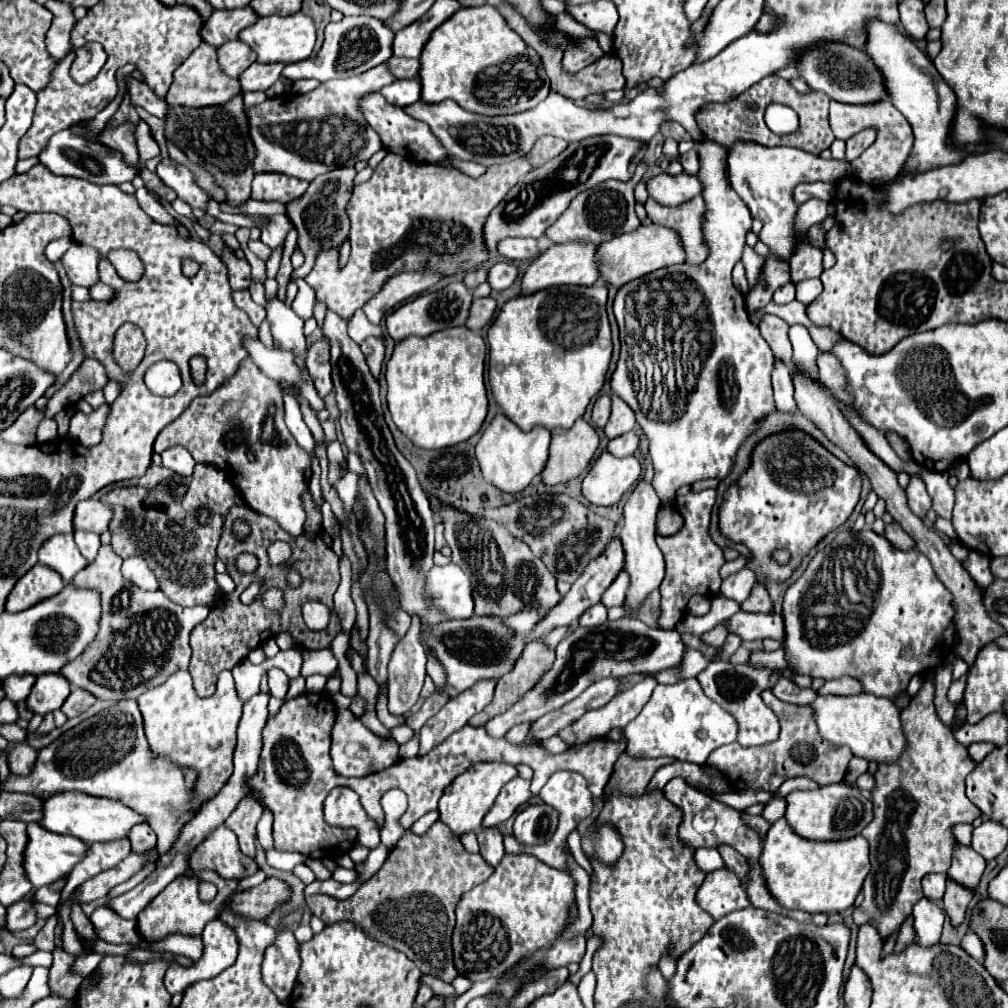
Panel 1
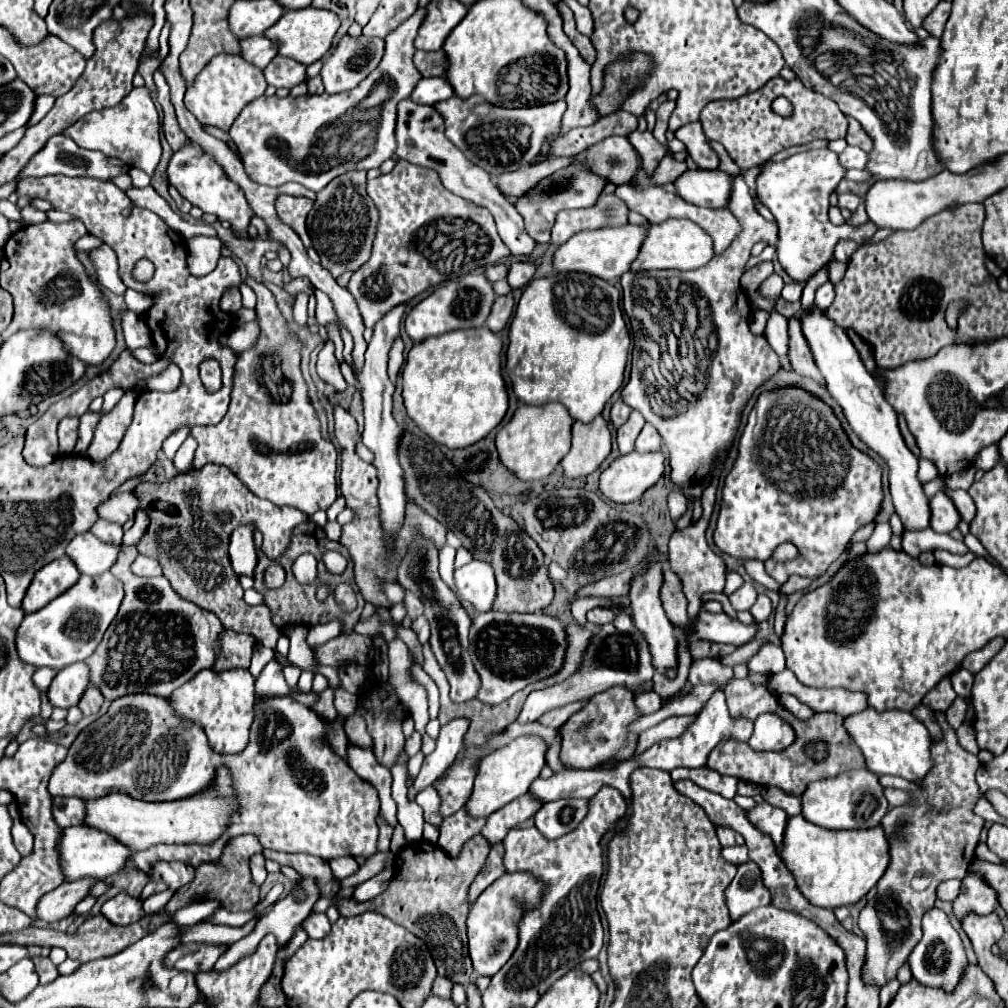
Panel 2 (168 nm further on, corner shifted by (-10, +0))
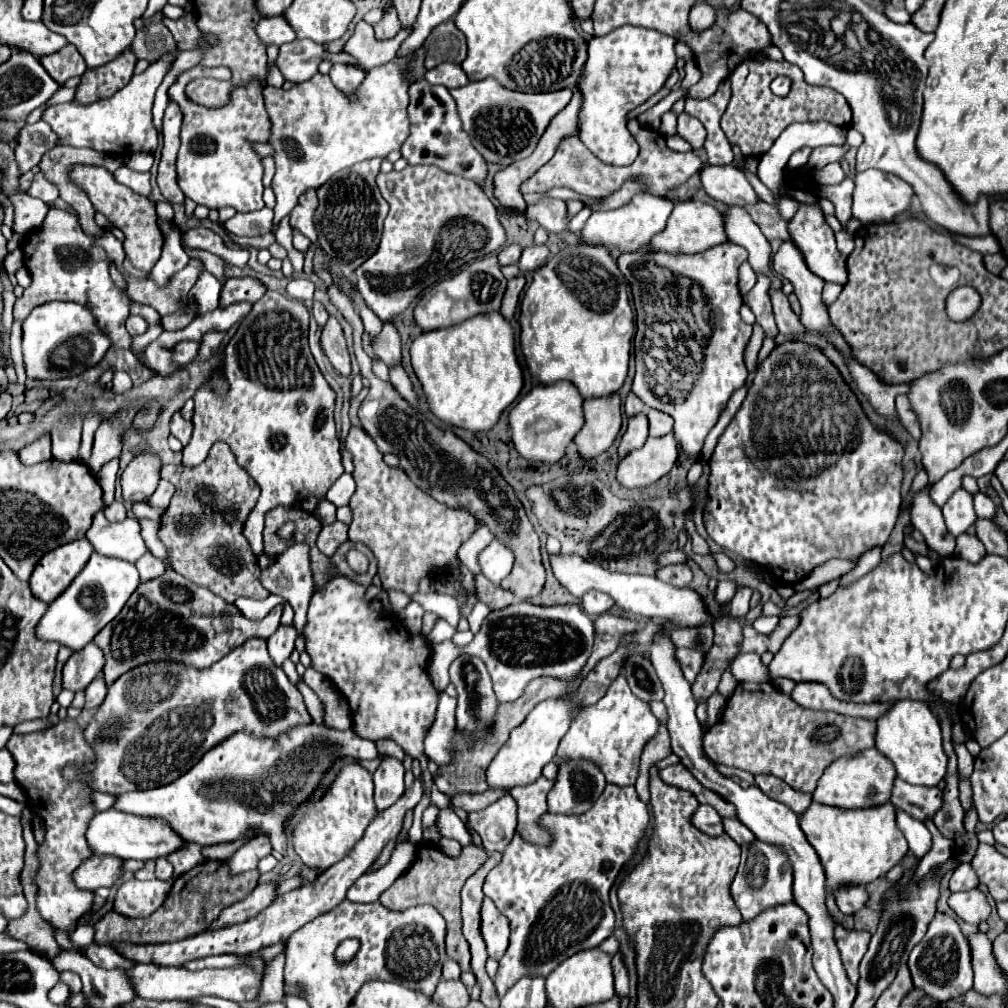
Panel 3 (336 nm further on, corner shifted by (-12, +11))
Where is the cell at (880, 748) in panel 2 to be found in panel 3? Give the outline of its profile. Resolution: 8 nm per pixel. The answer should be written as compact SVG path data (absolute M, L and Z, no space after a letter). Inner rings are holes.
M899 700L885 716L881 716L877 720L875 746L895 764L897 776L909 784L937 786L947 774L947 754L943 752L939 720L923 702Z

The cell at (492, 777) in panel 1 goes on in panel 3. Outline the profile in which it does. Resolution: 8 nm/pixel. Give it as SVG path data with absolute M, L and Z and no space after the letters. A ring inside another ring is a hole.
M573 692L539 702L531 710L531 714L525 718L525 722L511 730L509 740L501 746L501 750L497 752L493 762L489 764L489 770L487 770L489 786L511 790L513 786L531 784L533 780L537 780L541 776L543 766L549 764L551 760L555 760L557 746L559 746L561 738L567 734L571 720L579 712L579 708L583 708L583 704L573 702Z

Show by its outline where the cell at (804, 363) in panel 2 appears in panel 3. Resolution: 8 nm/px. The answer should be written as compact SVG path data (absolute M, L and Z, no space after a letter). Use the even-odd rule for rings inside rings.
M769 288L769 298L773 304L773 312L775 312L775 324L779 328L779 332L789 332L789 334L803 334L805 328L799 322L799 316L791 310L787 296L781 290Z

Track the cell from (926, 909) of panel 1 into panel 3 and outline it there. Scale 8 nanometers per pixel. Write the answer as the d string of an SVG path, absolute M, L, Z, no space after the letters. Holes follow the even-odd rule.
M935 914L925 938L909 954L907 964L911 970L913 986L921 988L927 996L939 1002L957 998L973 988L973 968L971 968L971 952L967 946L967 938L961 934L959 924L945 914Z

